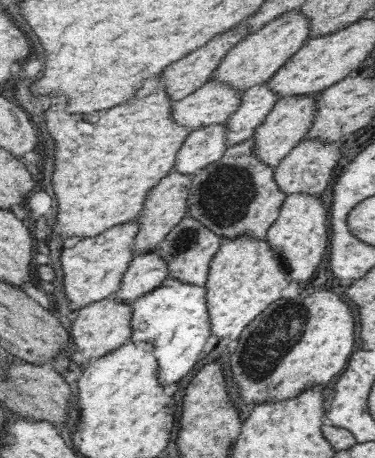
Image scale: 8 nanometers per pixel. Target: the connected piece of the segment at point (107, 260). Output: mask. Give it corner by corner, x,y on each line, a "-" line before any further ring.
137,219
112,226
92,238
82,238
74,247
63,249
60,257
62,263
62,284
64,296
70,300
76,312
92,302
100,302
120,291
122,277
126,274
134,258
133,242
139,229

